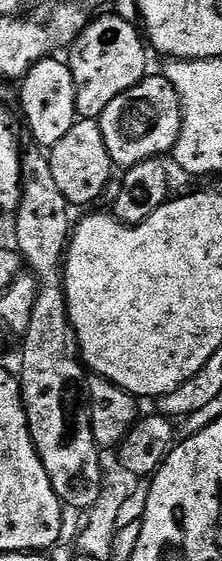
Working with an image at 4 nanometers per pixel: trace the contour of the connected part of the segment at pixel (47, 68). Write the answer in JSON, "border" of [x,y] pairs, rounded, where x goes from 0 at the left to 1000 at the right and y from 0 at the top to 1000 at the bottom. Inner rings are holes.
{"border":[[[270,102],[180,105],[86,143],[90,191],[108,196],[108,212],[126,217],[140,253],[185,266],[230,266],[333,230],[347,216],[342,173],[324,166],[324,132],[302,111]]]}

